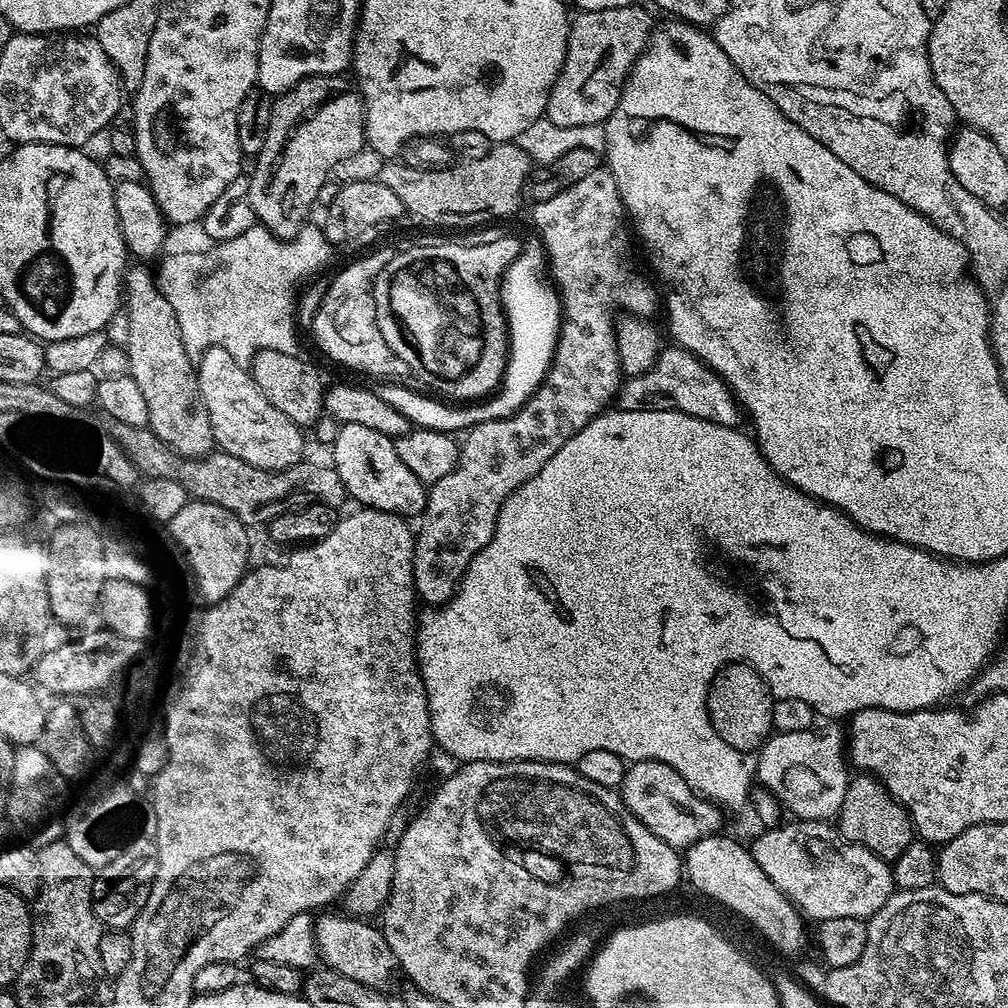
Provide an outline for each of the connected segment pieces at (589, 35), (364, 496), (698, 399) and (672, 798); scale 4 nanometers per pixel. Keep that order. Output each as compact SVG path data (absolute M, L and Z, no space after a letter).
M636 2L606 10L581 11L579 15L571 21L566 59L550 90L546 119L554 126L604 124L614 106L618 106L624 83L654 31L651 14Z
M345 424L341 427L338 438L330 445L330 452L332 452L331 467L336 469L338 478L342 478L345 493L351 499L353 496L357 500L355 502L357 505L365 508L377 508L383 512L393 512L395 516L405 518L416 518L423 513L428 504L426 486L418 478L414 478L414 473L402 463L402 458L398 458L396 441L393 437L378 434L378 430L370 430L370 426Z
M679 346L671 347L665 347L661 351L656 365L646 374L633 376L621 383L614 401L615 407L622 412L634 410L681 412L694 418L702 418L706 422L736 428L740 416L742 420L742 409L732 389L693 352L687 352L685 348Z
M638 760L627 765L618 789L624 804L662 842L677 850L687 850L694 842L721 831L721 809L704 799L669 764L657 760Z

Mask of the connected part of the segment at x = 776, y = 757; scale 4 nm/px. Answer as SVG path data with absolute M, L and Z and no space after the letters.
M813 726L798 734L776 732L769 735L756 756L756 780L763 791L780 803L796 820L835 821L846 798L850 779L846 759L846 736L836 728Z

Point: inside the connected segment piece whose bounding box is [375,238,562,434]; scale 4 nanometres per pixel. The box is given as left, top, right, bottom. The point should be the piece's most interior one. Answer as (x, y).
(532, 307)

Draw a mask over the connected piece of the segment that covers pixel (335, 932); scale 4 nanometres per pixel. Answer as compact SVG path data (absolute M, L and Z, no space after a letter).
M331 912L321 913L315 921L316 946L319 959L329 968L352 981L362 982L371 988L385 989L393 972L395 974L397 962L393 958L393 951L386 942L383 931L369 921L353 917L338 916Z

